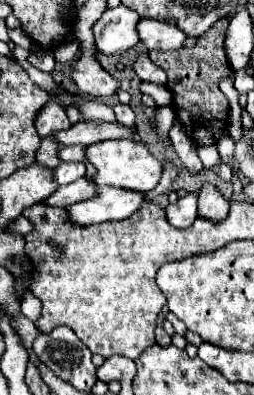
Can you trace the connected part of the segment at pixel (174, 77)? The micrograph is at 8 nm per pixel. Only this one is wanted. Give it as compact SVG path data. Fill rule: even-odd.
M229 18L217 20L203 36L199 36L197 44L191 48L179 48L171 52L149 52L151 62L167 72L167 88L173 94L175 112L195 144L217 142L221 138L221 130L227 126L229 100L217 86L223 76L229 76L233 72L223 50L227 24Z

